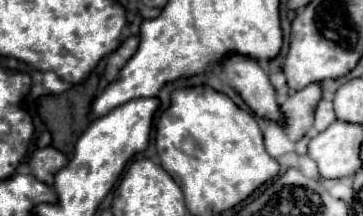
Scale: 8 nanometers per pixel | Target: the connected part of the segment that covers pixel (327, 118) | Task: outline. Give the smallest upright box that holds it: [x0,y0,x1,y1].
[314,100,336,132]

